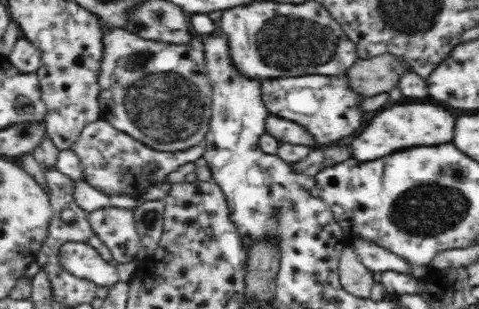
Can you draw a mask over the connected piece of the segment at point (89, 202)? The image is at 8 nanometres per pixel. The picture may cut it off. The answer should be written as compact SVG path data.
M80 180L74 183L73 197L74 202L78 204L78 207L84 211L94 211L100 207L122 207L124 209L133 210L138 204L137 199L131 199L130 197L109 197L99 193L98 189L93 189L90 184Z

